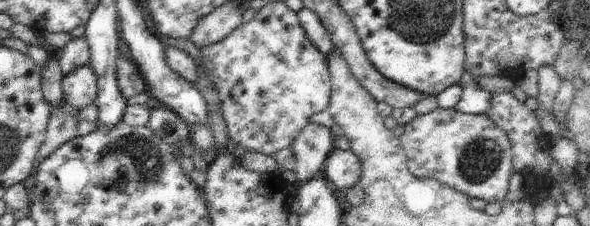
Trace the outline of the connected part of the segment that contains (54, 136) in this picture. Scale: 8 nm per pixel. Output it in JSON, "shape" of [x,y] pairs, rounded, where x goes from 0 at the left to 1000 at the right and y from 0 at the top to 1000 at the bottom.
{"shape":[[[107,456],[103,473],[90,482],[86,491],[86,518],[83,518],[83,553],[80,553],[80,580],[76,580],[76,615],[63,668],[63,695],[56,704],[56,757],[83,695],[90,686],[90,668],[97,668],[100,650],[107,650],[114,624],[120,624],[131,588],[131,509],[124,518],[120,500],[120,465]]]}

